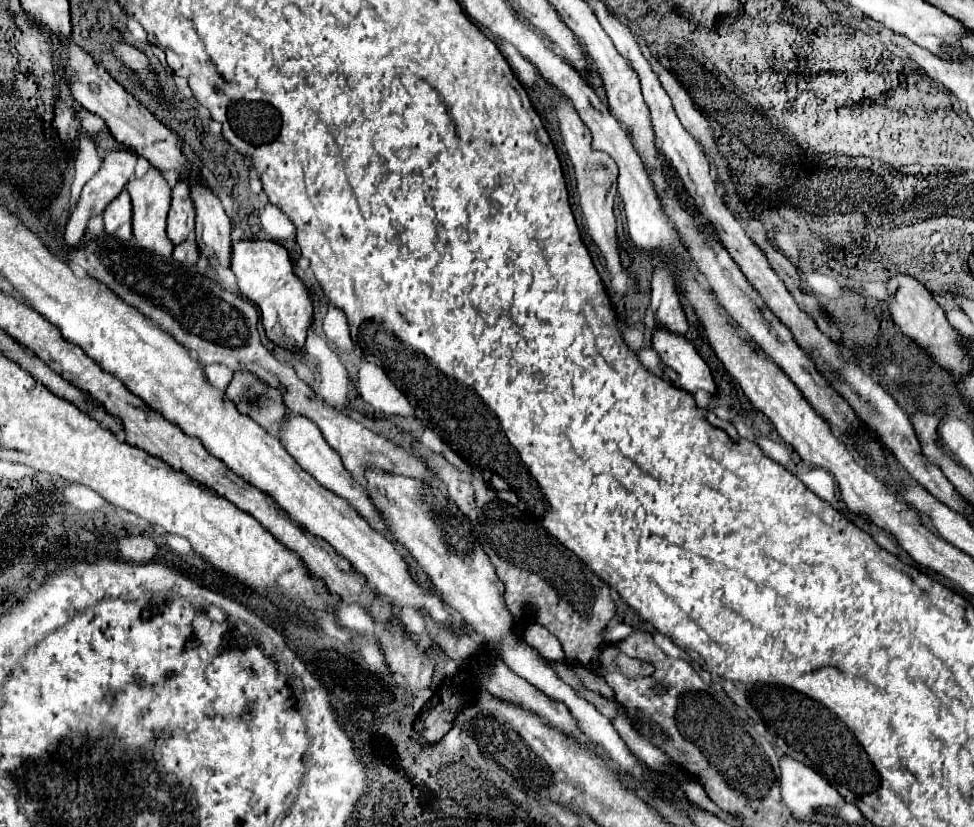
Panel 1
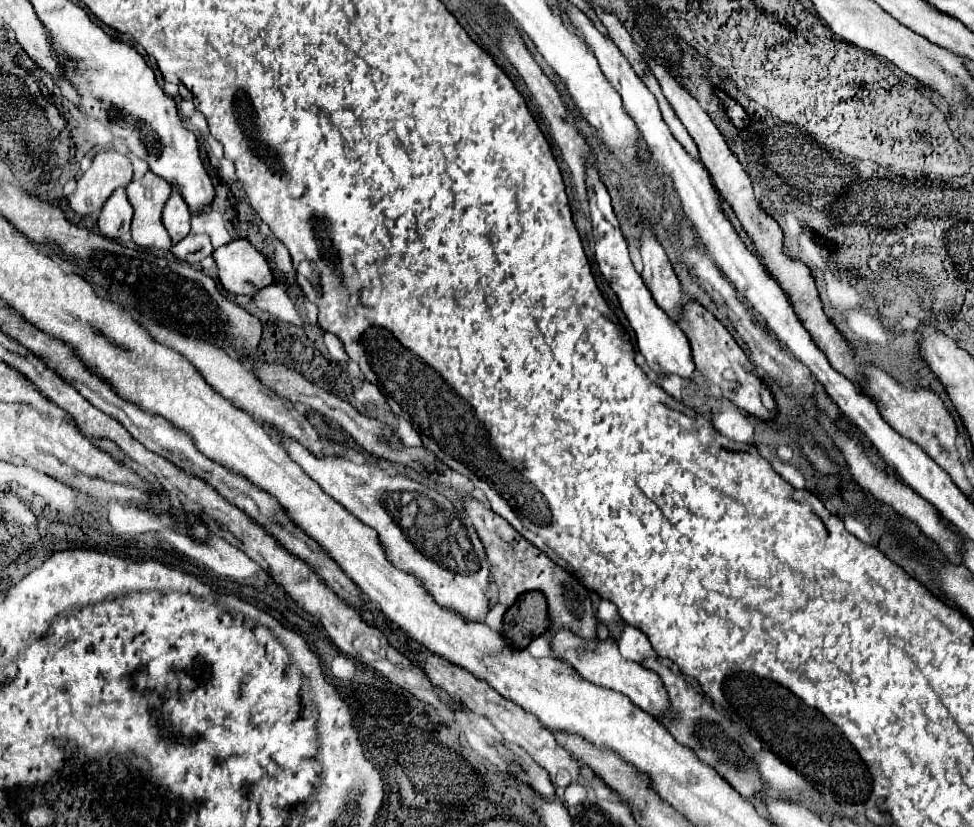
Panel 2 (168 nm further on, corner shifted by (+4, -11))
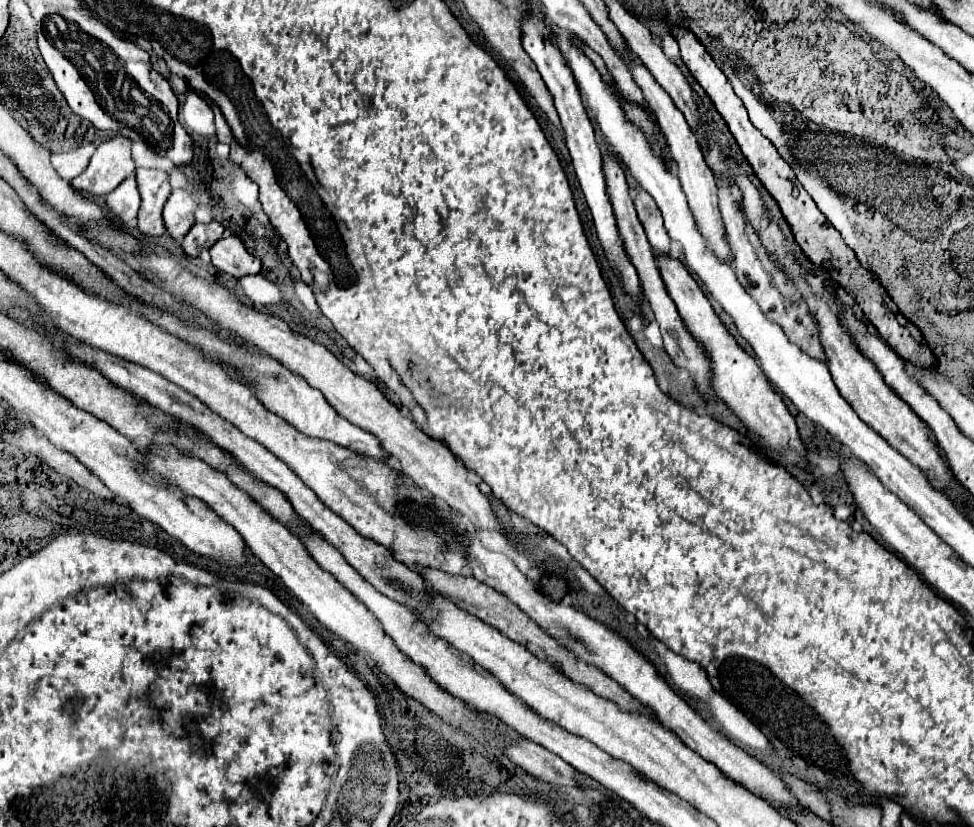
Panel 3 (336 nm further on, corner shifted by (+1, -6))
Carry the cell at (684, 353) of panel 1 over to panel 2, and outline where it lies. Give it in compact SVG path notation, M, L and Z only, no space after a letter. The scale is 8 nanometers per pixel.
M587 165L587 199L589 199L589 211L591 211L591 221L593 221L593 235L595 235L595 255L597 255L597 263L599 269L603 273L603 277L607 279L607 283L611 285L611 289L617 293L619 303L623 313L629 319L629 325L633 327L635 335L637 335L637 345L639 345L639 353L645 357L647 365L665 375L665 373L675 373L679 377L689 377L695 369L693 359L691 359L691 349L689 349L689 341L685 337L685 333L681 331L681 327L671 321L663 309L657 307L657 303L651 297L651 291L645 287L641 275L635 271L631 259L629 259L629 251L627 251L627 241L621 235L617 217L613 213L611 207L611 197L607 193L607 187L603 185L603 181L599 179L597 167L595 165Z

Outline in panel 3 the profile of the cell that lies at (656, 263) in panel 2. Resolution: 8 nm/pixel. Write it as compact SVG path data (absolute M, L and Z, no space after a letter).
M634 190L632 198L634 198L638 218L644 226L644 230L646 230L646 236L648 236L648 242L650 242L654 254L656 256L666 256L670 252L670 238L664 230L662 214L660 214L656 202L644 190Z

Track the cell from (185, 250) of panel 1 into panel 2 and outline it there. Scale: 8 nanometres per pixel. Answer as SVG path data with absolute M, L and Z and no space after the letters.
M187 235L185 239L181 239L179 243L175 243L171 247L173 255L179 259L179 261L187 261L191 265L203 261L207 255L213 253L213 247L211 247L211 239L209 235Z

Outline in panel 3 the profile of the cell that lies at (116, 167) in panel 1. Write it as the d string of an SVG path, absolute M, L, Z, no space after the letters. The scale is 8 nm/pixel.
M110 138L102 142L90 158L88 168L72 180L72 186L78 192L92 196L110 194L124 178L134 172L134 162L130 158L130 140Z

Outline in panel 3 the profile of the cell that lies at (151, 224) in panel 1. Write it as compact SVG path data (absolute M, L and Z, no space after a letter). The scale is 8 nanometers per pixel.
M136 168L138 192L142 206L138 212L138 230L144 236L162 236L166 226L162 222L162 206L170 196L170 178L158 168Z

